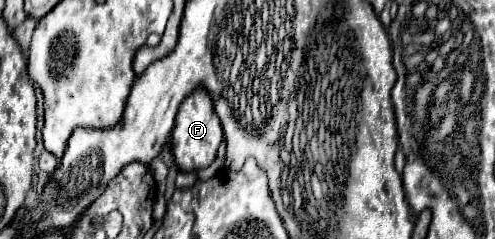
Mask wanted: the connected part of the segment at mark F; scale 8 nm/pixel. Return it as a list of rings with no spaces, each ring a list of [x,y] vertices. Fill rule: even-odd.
[[[199,87],[189,97],[185,97],[185,101],[181,103],[179,113],[177,113],[177,123],[171,133],[171,151],[175,151],[173,153],[175,163],[179,165],[181,171],[205,169],[213,163],[221,141],[223,141],[223,129],[221,129],[219,117],[213,111],[213,101],[211,101],[209,93],[203,87]]]

